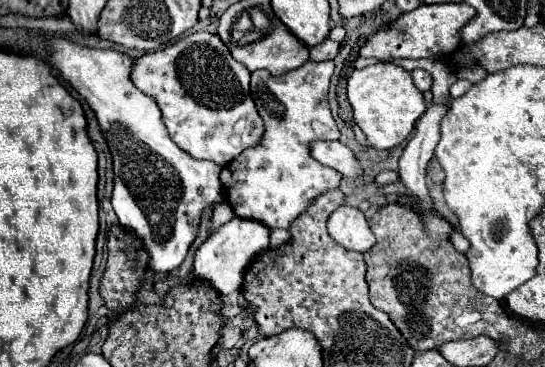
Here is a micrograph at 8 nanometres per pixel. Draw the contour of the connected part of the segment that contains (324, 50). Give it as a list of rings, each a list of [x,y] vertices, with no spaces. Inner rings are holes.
[[[326,40],[326,42],[322,42],[322,44],[318,44],[318,46],[314,46],[314,48],[310,50],[310,60],[312,60],[312,62],[334,60],[336,54],[338,54],[338,50],[340,50],[340,44],[338,44],[338,42]]]

